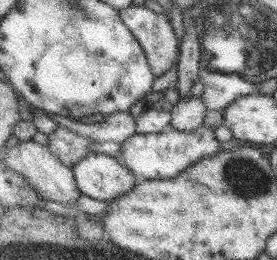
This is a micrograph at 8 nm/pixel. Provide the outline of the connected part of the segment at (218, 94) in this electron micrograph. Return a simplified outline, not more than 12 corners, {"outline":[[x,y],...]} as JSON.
{"outline":[[208,71],[203,84],[205,110],[223,110],[239,96],[258,93],[257,83],[237,74]]}

